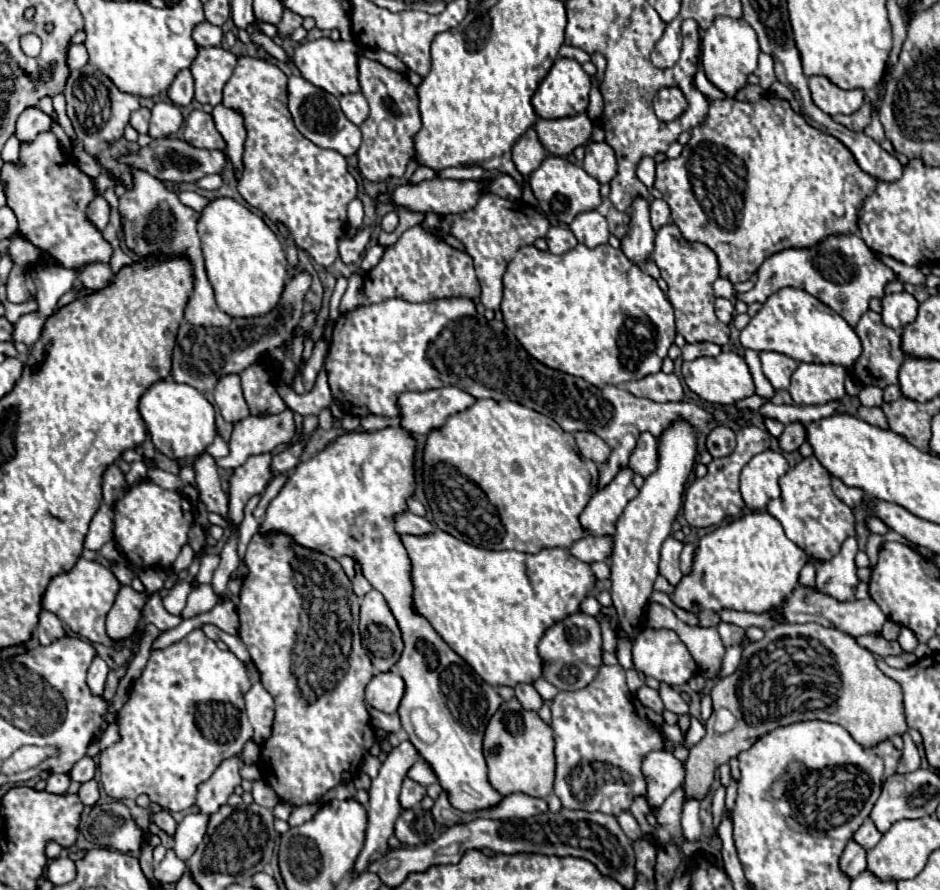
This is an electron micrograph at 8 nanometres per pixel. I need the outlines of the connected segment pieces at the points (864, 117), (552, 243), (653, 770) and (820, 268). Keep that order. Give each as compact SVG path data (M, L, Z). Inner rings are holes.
M866 95L864 99L864 105L852 113L852 115L834 115L832 117L836 123L848 127L848 129L856 129L856 131L862 131L868 123L870 123L870 97Z
M550 227L548 235L546 235L546 243L548 243L548 249L550 253L566 253L570 249L574 249L578 245L574 233L568 229L568 227Z
M650 751L642 761L650 805L660 807L664 799L684 783L682 763L668 751Z
M840 233L828 235L814 247L784 249L780 253L774 253L760 265L754 287L746 293L736 293L736 299L744 301L746 305L754 301L764 303L772 293L776 293L782 287L796 287L820 299L824 305L842 315L848 325L854 327L858 323L858 317L862 317L862 313L868 311L870 299L882 299L884 287L894 279L894 271L884 267L858 235Z

